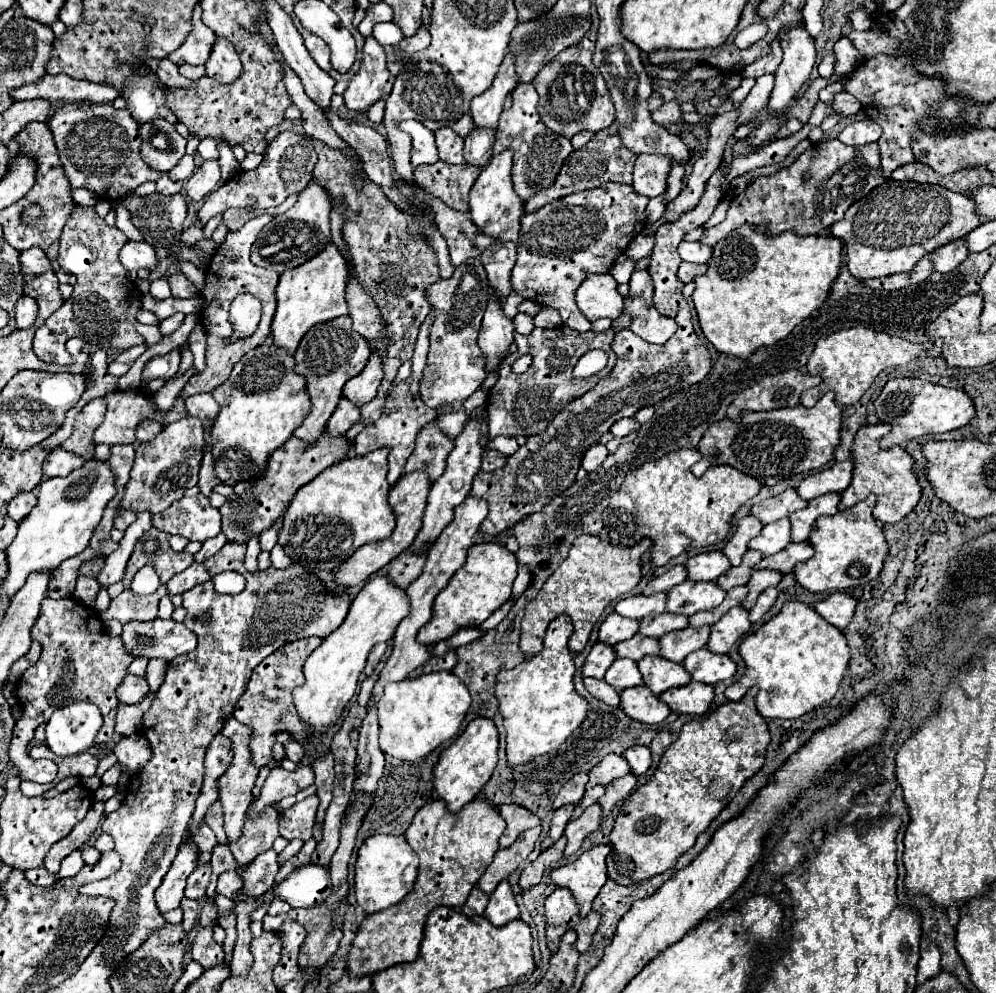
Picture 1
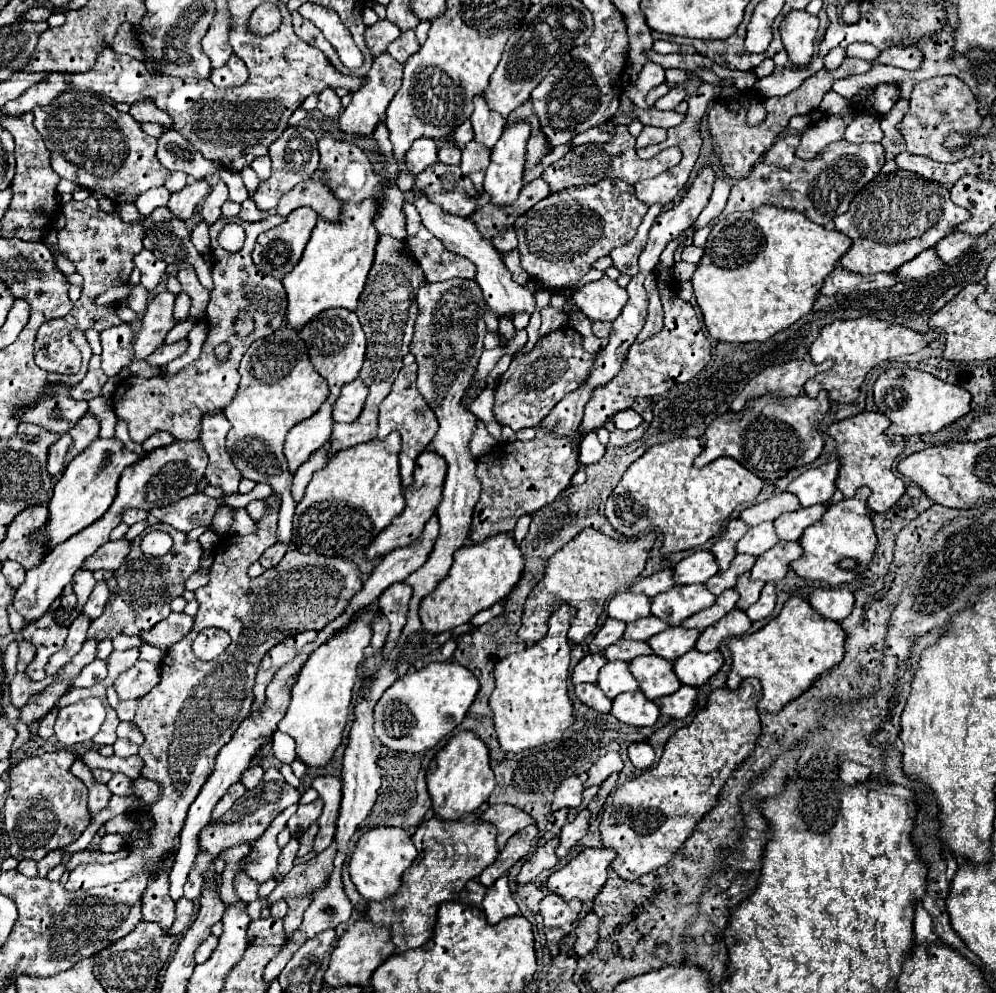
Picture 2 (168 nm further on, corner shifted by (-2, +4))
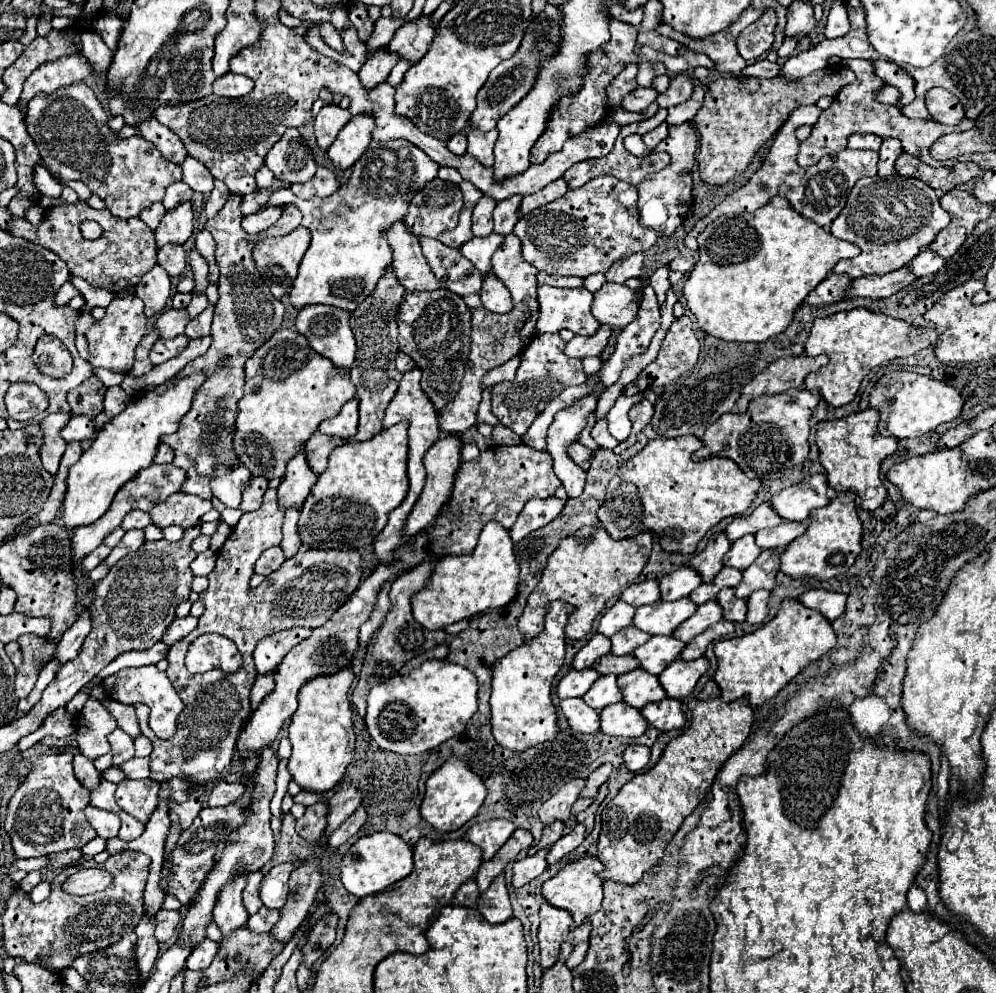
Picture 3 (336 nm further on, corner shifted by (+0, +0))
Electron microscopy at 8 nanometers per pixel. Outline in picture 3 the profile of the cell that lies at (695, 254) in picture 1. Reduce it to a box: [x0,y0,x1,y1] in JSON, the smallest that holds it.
[668,256,694,274]

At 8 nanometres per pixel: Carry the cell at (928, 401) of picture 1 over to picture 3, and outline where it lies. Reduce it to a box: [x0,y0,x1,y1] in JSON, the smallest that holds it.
[870,372,964,440]

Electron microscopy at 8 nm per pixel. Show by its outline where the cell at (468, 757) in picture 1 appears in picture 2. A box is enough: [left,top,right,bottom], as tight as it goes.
[426,732,494,820]

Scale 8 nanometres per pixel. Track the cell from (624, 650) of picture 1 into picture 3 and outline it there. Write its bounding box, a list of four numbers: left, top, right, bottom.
[594,654,638,676]

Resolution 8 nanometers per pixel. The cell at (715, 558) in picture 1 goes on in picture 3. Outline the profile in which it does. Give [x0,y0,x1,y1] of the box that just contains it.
[658,566,702,600]

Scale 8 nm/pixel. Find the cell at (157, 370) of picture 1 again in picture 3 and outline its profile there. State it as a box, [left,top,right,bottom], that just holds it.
[150,334,188,366]

